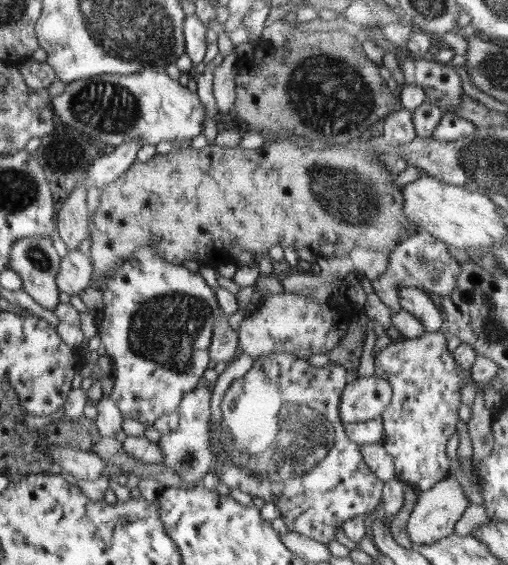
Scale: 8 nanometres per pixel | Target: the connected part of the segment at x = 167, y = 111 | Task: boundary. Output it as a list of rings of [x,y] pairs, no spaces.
[[[144,68],[140,73],[128,75],[102,74],[68,83],[64,92],[49,100],[56,116],[63,123],[72,126],[76,131],[82,131],[92,138],[98,138],[102,145],[113,144],[115,147],[129,140],[139,140],[142,143],[160,144],[162,140],[192,140],[204,130],[206,107],[200,101],[196,92],[182,86],[178,81],[160,69]]]

